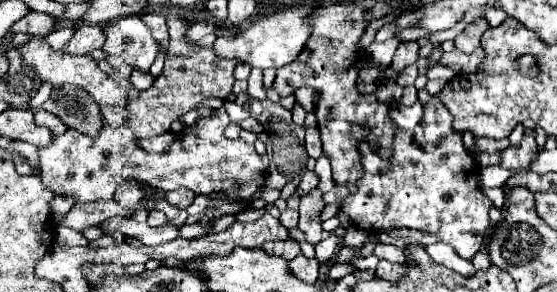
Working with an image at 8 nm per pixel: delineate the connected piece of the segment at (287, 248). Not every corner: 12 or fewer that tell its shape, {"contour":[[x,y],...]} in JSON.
{"contour":[[294,238],[270,242],[264,248],[278,256],[292,260],[300,254]]}

